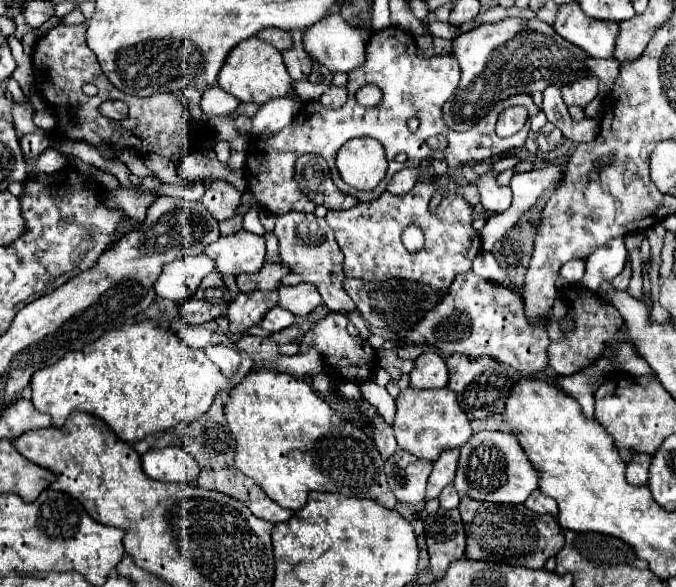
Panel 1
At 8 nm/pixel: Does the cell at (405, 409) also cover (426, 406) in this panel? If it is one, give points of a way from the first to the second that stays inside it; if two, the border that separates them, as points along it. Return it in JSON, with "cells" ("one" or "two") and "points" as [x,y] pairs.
{"cells":"one","points":[[417,409]]}

